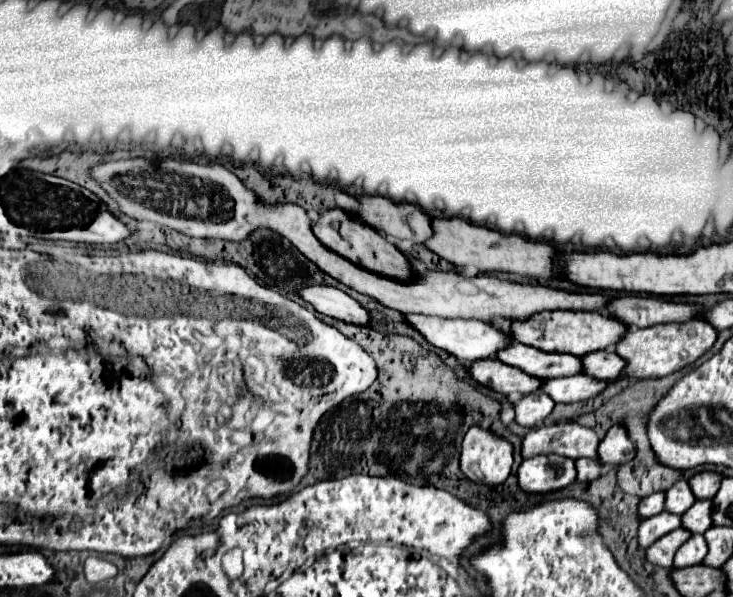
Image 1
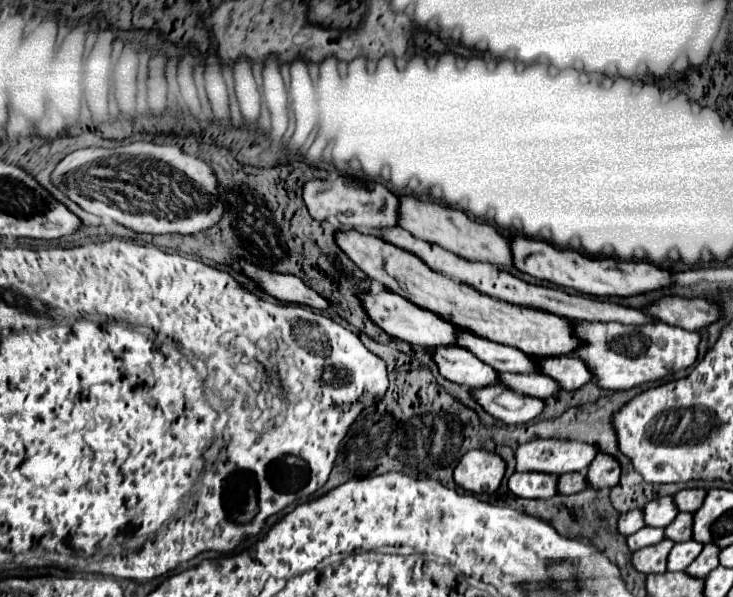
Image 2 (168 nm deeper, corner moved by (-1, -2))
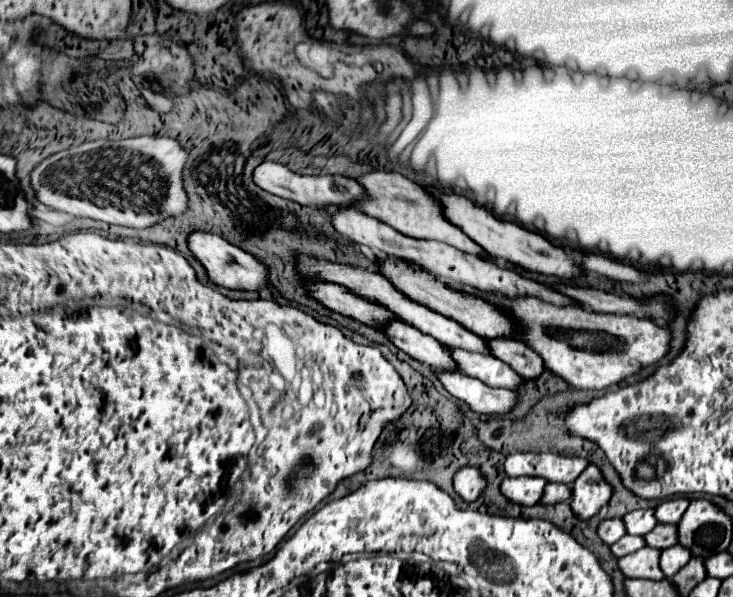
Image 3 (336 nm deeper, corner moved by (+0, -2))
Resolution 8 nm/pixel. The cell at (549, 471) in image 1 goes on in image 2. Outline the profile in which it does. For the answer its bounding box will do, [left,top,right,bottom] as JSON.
[508,472,558,498]

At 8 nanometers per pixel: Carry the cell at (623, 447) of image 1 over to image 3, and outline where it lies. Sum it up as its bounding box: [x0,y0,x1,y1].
[571,464,611,518]

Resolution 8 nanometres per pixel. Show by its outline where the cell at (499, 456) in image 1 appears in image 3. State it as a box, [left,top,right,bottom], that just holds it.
[453,466,487,502]

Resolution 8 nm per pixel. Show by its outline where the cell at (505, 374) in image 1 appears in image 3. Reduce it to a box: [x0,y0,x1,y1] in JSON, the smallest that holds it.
[383,320,457,372]

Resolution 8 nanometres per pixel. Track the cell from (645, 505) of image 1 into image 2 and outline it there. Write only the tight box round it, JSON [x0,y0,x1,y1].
[618,510,644,536]

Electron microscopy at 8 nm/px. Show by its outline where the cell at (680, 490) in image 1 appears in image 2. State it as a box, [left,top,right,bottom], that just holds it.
[644,496,678,528]

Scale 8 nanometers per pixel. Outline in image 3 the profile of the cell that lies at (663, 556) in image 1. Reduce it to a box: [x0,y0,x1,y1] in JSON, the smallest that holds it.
[619,546,663,580]

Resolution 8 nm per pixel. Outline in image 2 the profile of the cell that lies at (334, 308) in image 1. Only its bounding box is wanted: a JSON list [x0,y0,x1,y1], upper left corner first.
[238,260,330,308]

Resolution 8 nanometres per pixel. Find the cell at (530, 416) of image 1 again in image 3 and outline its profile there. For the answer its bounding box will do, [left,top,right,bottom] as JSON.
[437,372,519,414]

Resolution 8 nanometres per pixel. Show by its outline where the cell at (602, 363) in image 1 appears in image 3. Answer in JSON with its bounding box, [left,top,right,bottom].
[489,338,547,380]

